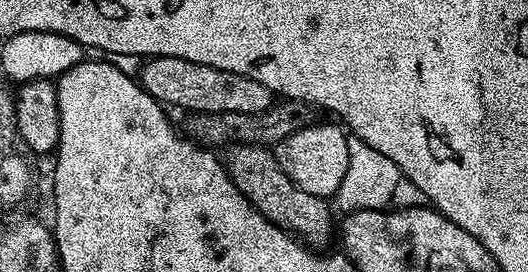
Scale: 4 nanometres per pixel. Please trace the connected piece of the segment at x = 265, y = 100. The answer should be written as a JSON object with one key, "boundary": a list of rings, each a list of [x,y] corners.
{"boundary":[[[173,56],[148,57],[138,71],[137,81],[159,103],[168,107],[180,106],[191,114],[260,114],[273,105],[271,90],[249,76],[193,64]]]}

